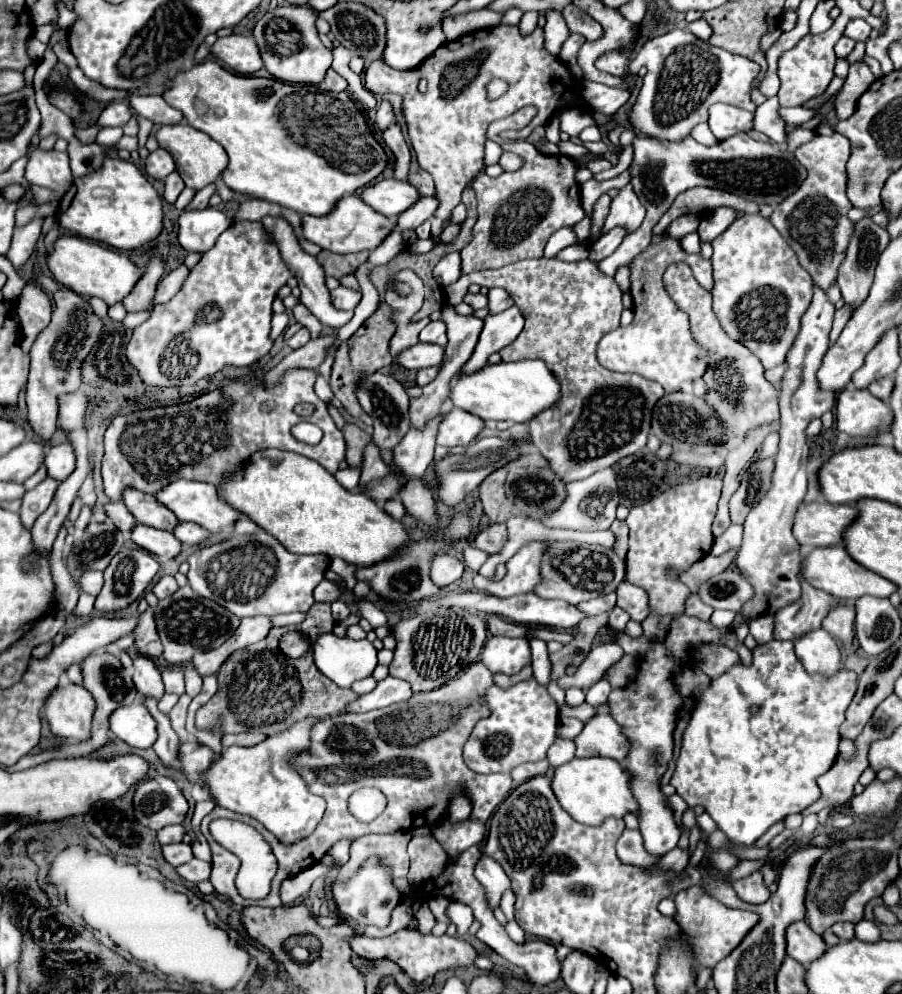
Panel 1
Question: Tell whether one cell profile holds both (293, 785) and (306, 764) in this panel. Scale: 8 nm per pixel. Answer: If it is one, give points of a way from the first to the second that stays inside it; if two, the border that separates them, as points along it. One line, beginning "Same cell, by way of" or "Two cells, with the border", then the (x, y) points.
Two cells, with the border (326, 808), (326, 800), (323, 797), (314, 795), (307, 788), (305, 781), (291, 763), (292, 755), (305, 751), (309, 747), (310, 729), (313, 726)

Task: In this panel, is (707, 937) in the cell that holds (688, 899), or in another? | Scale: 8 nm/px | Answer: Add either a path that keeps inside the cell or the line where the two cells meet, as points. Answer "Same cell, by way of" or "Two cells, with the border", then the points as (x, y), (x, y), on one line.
Same cell, by way of (692, 920)

